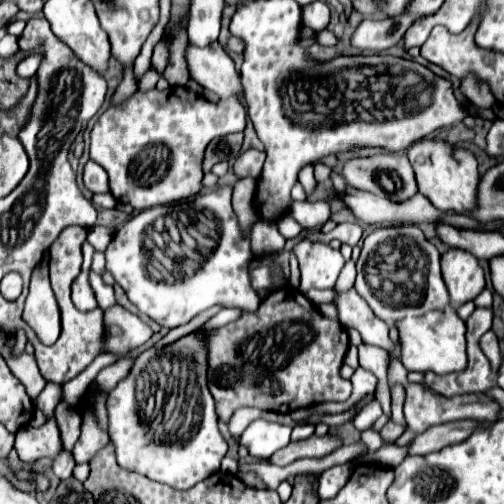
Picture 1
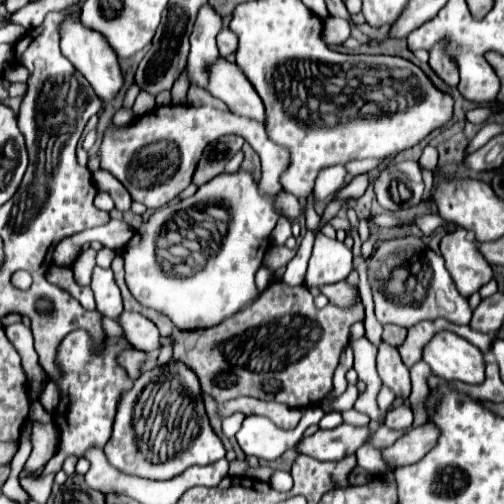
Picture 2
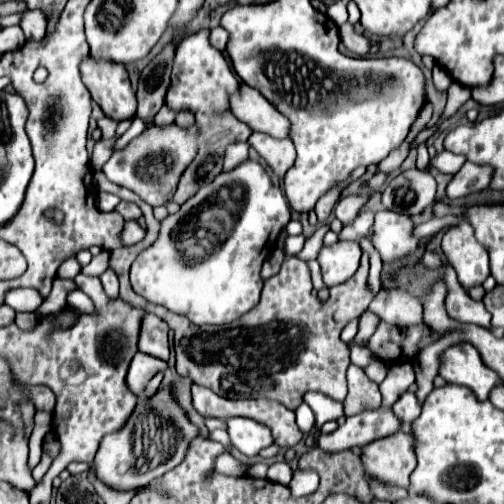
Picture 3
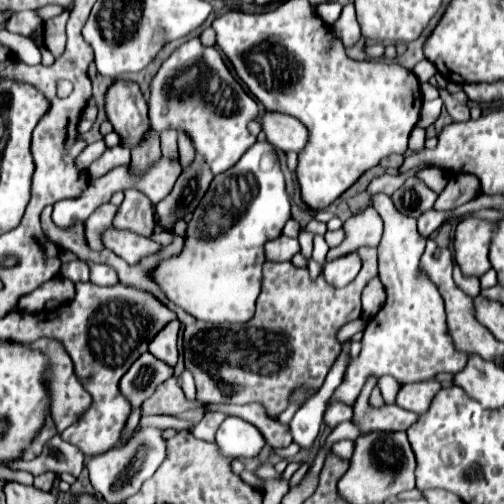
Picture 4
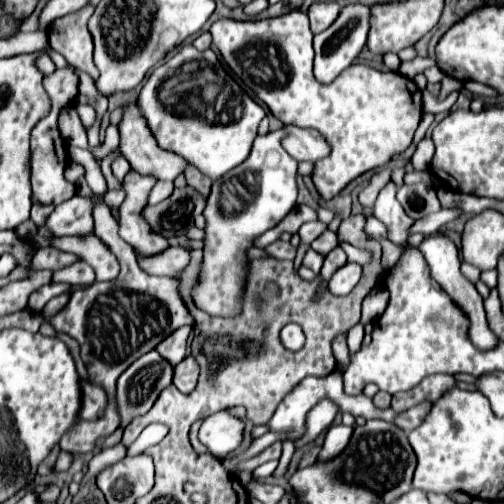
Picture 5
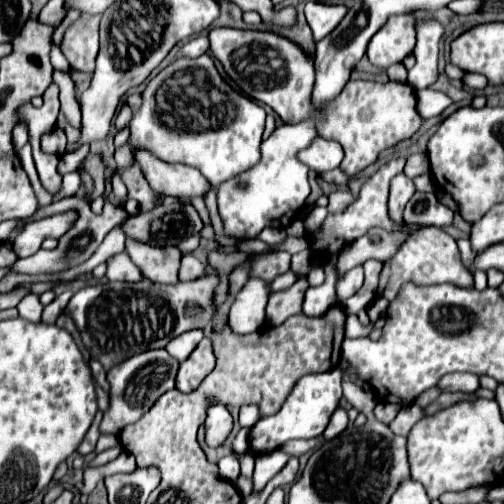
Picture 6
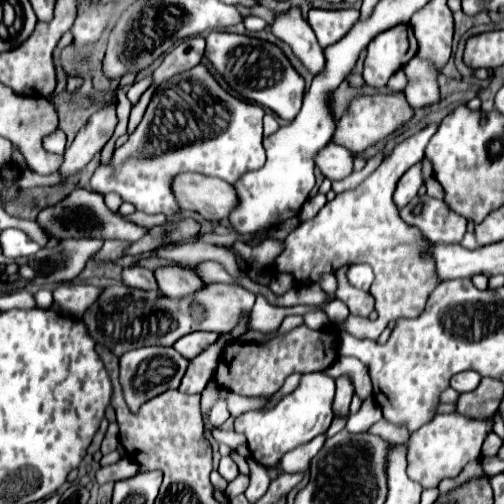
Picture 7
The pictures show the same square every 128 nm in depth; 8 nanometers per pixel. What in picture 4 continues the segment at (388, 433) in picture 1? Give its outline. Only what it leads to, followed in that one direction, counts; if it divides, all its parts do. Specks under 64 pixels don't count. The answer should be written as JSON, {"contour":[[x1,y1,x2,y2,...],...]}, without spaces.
{"contour":[[434,380,416,382,416,384,404,384,396,396,396,404,404,410,424,414,434,398,434,394,440,390,440,384]]}

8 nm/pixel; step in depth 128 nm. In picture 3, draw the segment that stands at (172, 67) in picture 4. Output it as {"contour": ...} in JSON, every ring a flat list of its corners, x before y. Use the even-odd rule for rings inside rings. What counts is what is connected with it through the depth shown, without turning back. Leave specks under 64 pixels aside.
{"contour":[[198,30,190,34,178,48,172,68,172,86,166,94,166,104,172,110,190,108,192,112,224,112,230,110,228,96,236,92,238,78,232,74,230,64,220,50,216,50,210,40,210,30],[234,142,226,148,226,156,224,156,224,170,232,170,236,166,240,166,244,160,248,160,248,142]]}

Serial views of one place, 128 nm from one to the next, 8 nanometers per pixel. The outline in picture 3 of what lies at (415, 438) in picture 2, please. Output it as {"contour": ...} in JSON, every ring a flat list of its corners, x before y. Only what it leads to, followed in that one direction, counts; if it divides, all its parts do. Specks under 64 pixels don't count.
{"contour":[[404,432,370,442,362,448,366,474,384,484,408,488,408,478,416,468,414,444,412,436]]}

